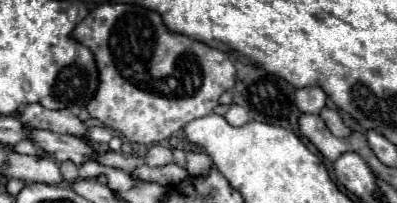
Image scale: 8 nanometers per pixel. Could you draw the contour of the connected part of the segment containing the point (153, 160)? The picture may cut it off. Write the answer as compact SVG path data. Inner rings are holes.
M156 143L156 145L152 145L148 149L148 153L146 153L146 165L160 167L160 165L168 165L168 163L172 163L172 151L170 151L170 147Z

